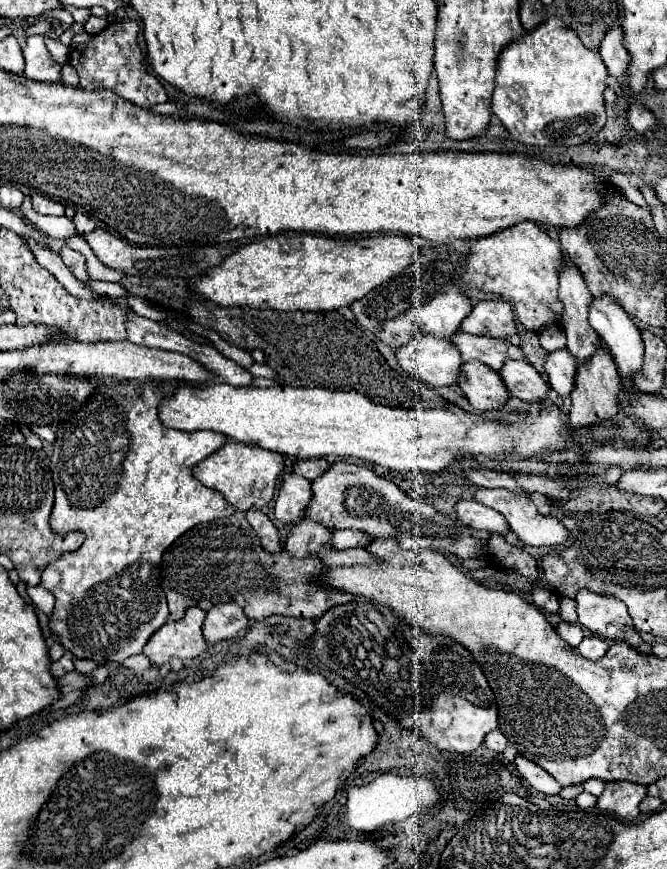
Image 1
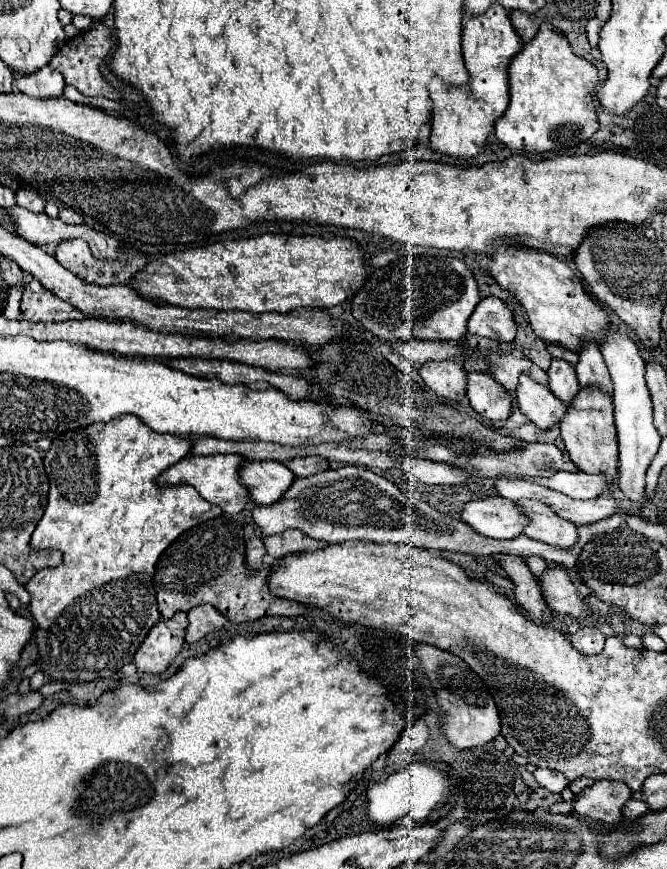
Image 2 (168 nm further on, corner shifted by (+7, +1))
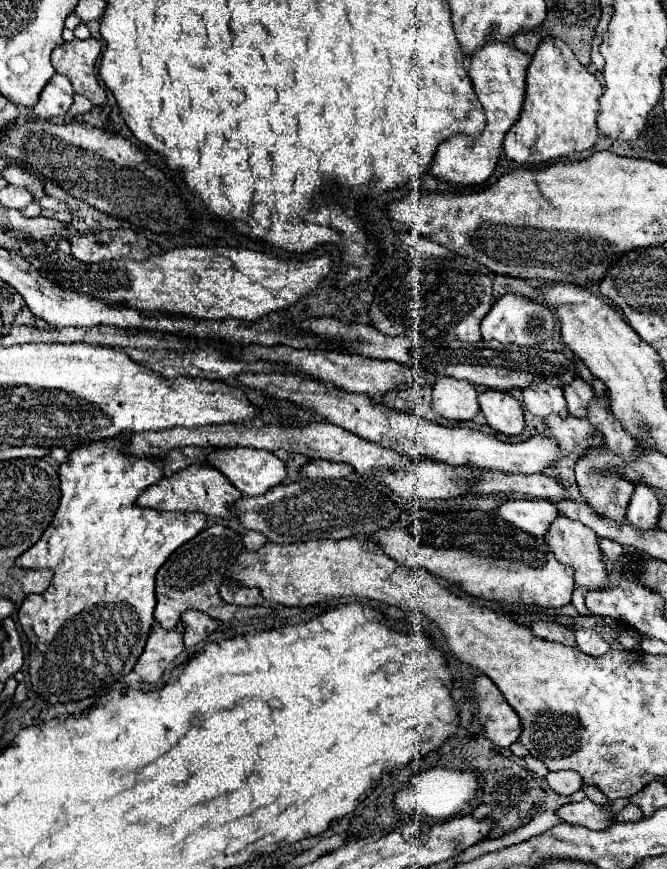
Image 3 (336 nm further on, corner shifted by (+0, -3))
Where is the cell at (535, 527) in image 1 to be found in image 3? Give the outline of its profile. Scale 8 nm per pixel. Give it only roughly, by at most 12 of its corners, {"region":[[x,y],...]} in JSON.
{"region":[[556,517],[544,535],[576,587],[606,587],[598,535]]}

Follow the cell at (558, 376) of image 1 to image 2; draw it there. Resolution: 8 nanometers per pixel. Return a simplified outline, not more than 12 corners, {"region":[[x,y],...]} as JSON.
{"region":[[553,359],[549,389],[565,403],[581,391],[573,365]]}

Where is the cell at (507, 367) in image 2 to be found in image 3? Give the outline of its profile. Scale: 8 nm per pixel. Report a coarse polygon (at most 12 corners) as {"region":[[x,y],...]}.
{"region":[[522,387],[522,403],[536,417],[568,415],[562,387]]}

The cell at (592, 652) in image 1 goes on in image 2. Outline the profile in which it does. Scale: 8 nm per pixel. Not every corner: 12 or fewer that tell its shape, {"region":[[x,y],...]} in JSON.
{"region":[[581,627],[569,635],[585,655],[603,651],[605,635],[597,627]]}

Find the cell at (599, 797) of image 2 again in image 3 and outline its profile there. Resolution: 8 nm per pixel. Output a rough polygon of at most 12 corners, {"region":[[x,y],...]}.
{"region":[[590,799],[562,805],[562,821],[606,829],[628,799],[598,805]]}

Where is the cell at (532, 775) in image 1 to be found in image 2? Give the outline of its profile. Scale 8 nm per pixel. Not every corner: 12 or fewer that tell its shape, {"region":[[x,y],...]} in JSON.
{"region":[[537,769],[541,787],[561,793],[567,787],[565,775],[551,769]]}

